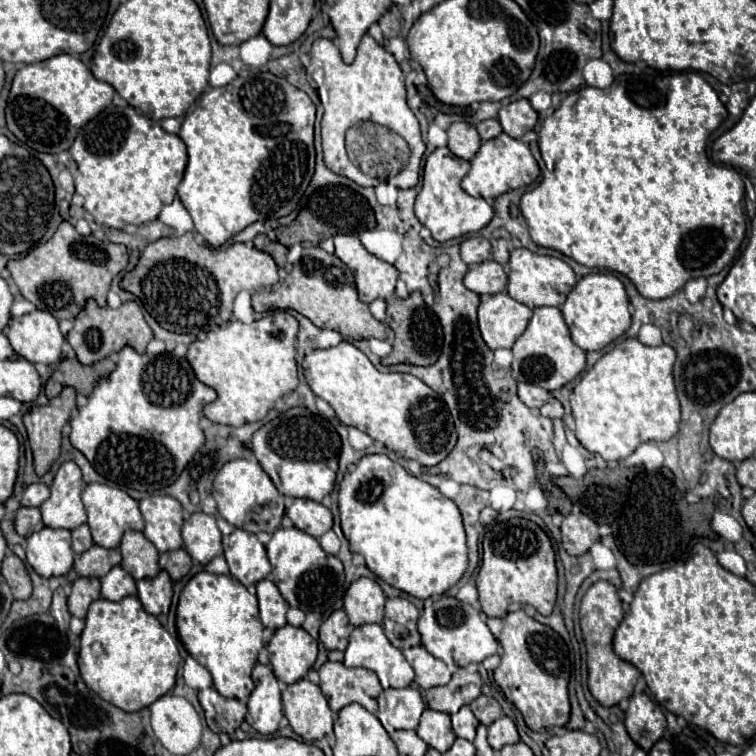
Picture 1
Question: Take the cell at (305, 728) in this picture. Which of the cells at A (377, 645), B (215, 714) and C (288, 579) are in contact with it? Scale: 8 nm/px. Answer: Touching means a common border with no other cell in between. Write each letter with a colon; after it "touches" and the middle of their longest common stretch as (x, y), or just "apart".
A: apart
B: apart
C: apart

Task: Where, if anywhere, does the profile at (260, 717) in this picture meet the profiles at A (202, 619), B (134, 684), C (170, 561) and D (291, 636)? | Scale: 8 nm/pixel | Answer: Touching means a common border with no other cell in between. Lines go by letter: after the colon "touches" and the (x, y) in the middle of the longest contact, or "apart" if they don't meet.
A: touches (253, 681)
B: apart
C: apart
D: touches (275, 675)

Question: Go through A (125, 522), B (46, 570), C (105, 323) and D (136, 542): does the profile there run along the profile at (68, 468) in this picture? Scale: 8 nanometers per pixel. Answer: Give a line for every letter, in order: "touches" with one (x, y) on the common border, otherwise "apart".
A: touches (83, 504)
B: touches (58, 528)
C: apart
D: apart

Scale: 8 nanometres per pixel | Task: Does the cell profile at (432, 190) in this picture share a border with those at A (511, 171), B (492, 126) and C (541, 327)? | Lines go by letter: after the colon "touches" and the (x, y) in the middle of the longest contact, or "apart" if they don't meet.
A: touches (469, 193)
B: apart
C: apart

